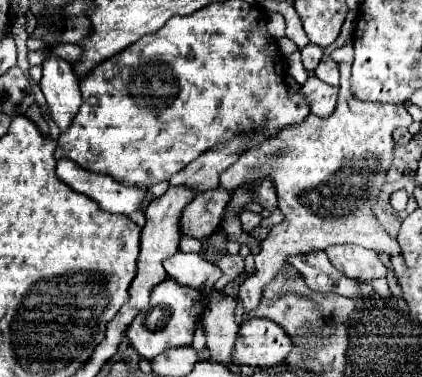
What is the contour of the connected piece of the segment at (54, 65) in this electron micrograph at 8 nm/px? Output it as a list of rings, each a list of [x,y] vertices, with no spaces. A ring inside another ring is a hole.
[[[49,56],[43,62],[43,78],[39,82],[51,120],[57,124],[61,132],[69,130],[75,114],[81,108],[81,90],[79,90],[79,78],[75,78],[73,66],[59,58],[59,56]]]

